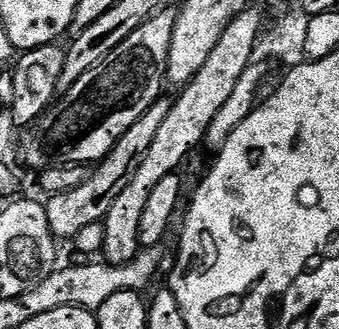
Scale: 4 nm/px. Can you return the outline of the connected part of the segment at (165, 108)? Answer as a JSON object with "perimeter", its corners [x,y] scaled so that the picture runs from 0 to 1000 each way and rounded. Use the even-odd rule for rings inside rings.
{"perimeter":[[[504,301],[457,304],[442,334],[431,334],[431,347],[419,347],[419,359],[407,359],[407,371],[395,371],[395,383],[383,383],[383,395],[372,395],[360,419],[348,419],[336,456],[324,456],[324,468],[313,468],[313,480],[263,520],[242,565],[218,565],[218,578],[195,578],[168,596],[139,599],[136,663],[147,675],[156,717],[180,733],[209,733],[230,711],[230,699],[265,687],[274,675],[307,672],[324,626],[336,626],[336,614],[348,605],[348,590],[360,590],[360,578],[383,565],[395,529],[407,529],[407,505],[419,480],[431,480],[431,456],[442,456],[454,416],[463,413],[490,347],[501,347],[504,331]]]}

